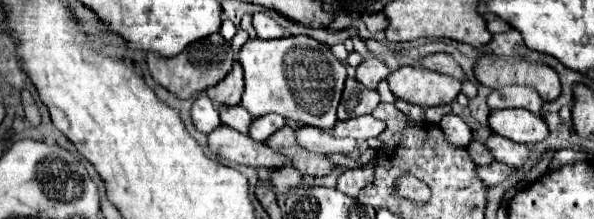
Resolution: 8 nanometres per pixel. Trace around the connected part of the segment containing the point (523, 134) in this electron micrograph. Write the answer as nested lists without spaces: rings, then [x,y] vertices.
[[[500,109],[488,117],[490,129],[516,143],[540,143],[548,137],[548,125],[540,115],[526,109]]]

